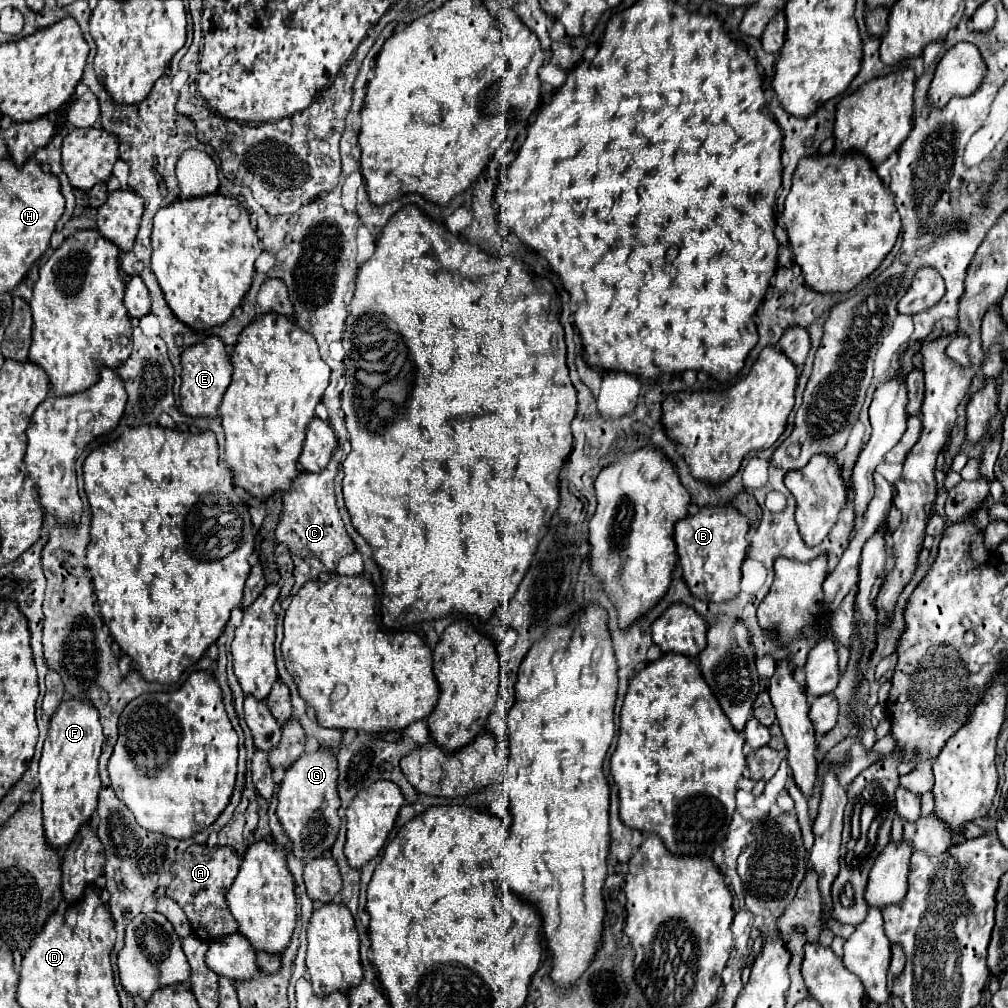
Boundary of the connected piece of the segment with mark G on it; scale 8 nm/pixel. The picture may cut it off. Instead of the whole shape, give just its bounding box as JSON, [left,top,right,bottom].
[277,748,339,860]

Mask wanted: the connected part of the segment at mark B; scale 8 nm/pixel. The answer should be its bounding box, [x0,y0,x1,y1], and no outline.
[675,506,749,602]

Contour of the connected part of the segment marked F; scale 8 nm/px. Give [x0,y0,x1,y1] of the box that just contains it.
[39,700,103,848]

